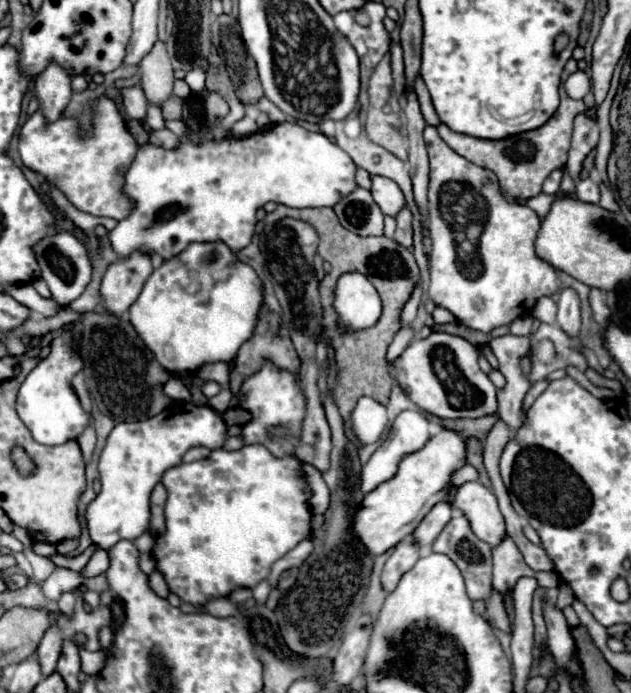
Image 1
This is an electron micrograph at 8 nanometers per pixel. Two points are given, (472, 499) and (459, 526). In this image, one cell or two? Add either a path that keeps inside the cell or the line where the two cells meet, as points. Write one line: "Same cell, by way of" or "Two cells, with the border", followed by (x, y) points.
Two cells, with the border (460, 513), (469, 519), (475, 536), (479, 540), (490, 544), (492, 548)

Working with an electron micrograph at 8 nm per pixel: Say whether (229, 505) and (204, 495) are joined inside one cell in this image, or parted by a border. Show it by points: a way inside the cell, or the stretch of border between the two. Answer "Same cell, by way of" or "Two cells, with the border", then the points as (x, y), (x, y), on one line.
Same cell, by way of (216, 499)

